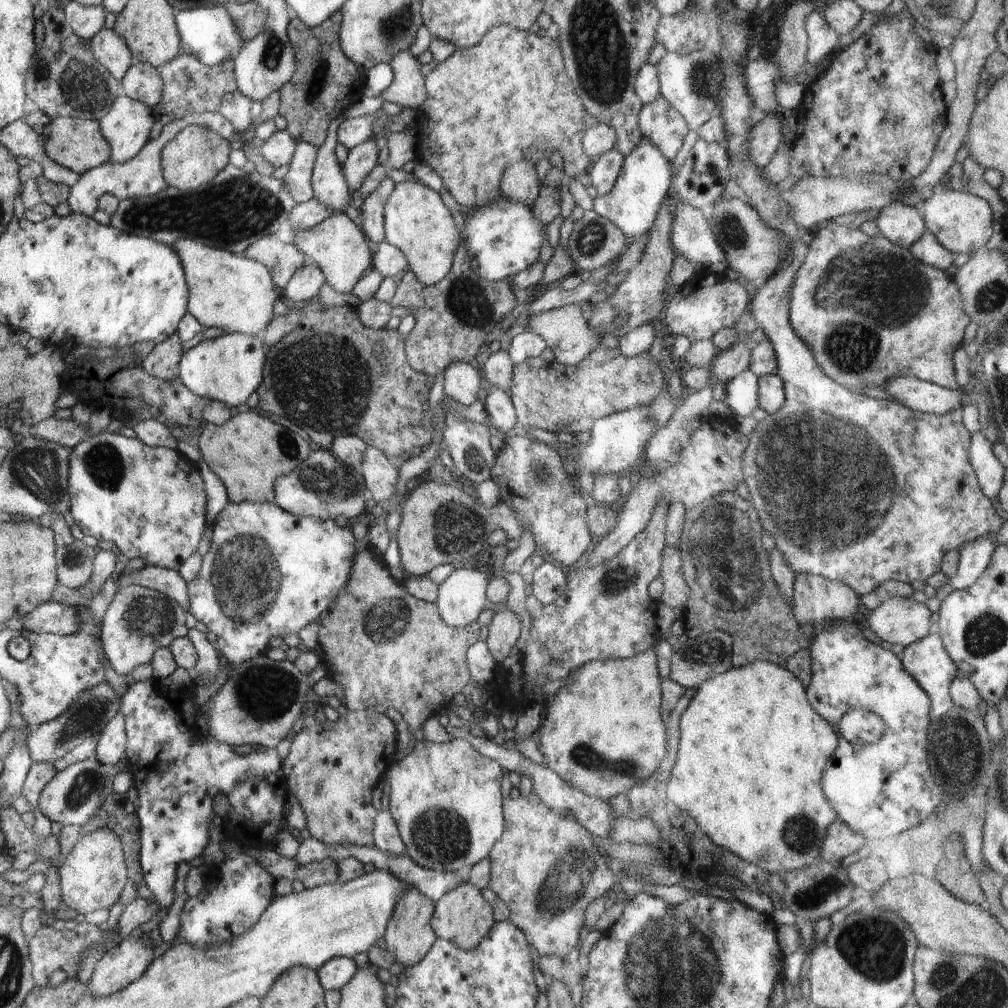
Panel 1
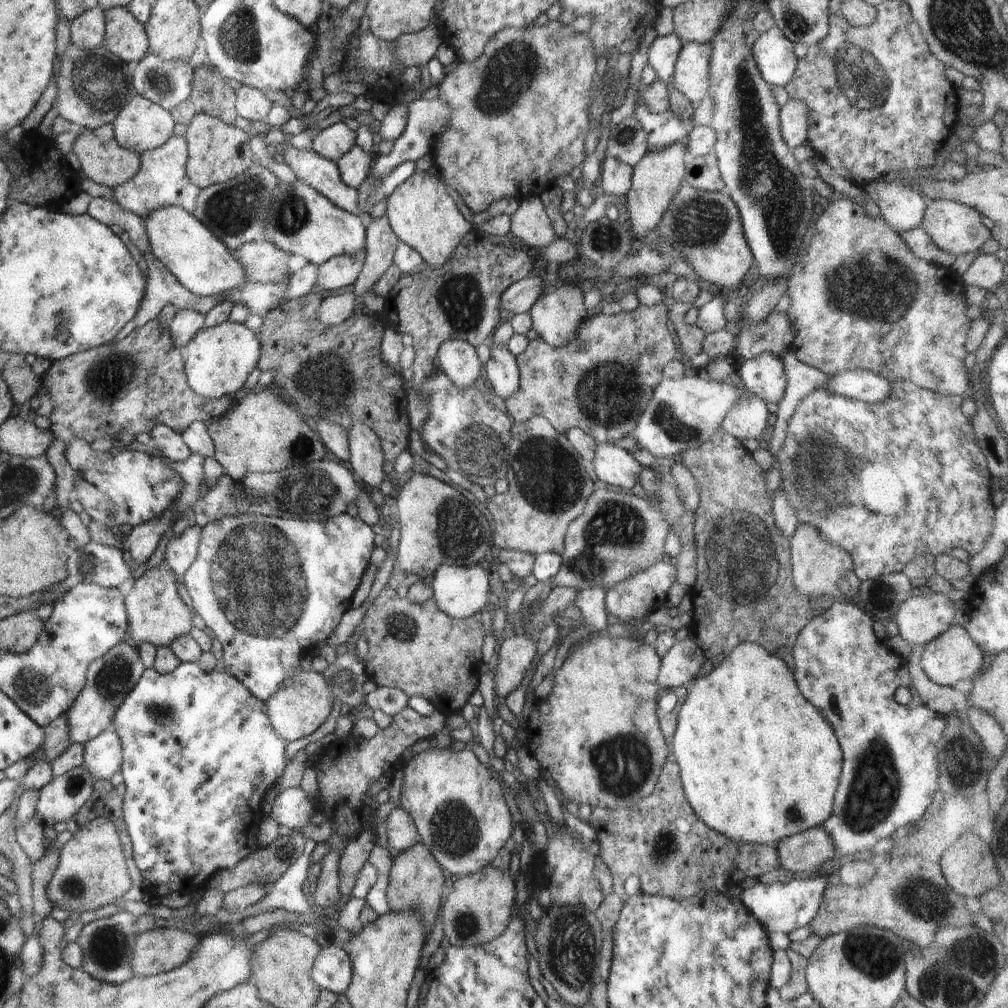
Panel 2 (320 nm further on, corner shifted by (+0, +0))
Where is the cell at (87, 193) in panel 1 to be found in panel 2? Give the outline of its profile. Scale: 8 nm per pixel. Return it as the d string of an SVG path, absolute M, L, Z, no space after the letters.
M180 135L171 136L162 147L144 151L140 158L141 168L135 178L113 188L114 198L119 205L139 217L146 216L151 210L167 206L181 206L189 213L194 213L201 188L189 179L187 173L187 140Z

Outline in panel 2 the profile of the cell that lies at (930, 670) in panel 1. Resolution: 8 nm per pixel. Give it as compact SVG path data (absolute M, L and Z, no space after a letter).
M950 625L946 632L925 645L921 654L921 667L927 677L937 685L945 687L954 687L959 680L976 677L976 674L982 670L982 664L984 664L983 650L960 625Z

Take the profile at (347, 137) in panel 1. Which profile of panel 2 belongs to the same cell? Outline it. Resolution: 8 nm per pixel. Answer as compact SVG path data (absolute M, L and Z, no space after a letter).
M341 120L318 132L312 142L312 150L336 163L355 145L355 140L356 133Z

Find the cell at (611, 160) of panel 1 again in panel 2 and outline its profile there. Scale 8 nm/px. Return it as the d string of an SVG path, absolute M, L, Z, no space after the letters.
M606 157L600 168L598 184L606 194L627 194L631 187L633 166L614 157Z

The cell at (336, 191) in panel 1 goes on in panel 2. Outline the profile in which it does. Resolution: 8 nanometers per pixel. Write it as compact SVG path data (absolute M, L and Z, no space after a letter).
M354 145L346 154L343 154L336 162L342 180L356 190L365 178L371 174L372 156L359 145Z

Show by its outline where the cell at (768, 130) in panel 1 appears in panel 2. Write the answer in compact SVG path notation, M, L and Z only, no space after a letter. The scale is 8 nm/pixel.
M790 99L779 109L781 135L790 150L794 150L808 140L808 112L807 104L798 99Z

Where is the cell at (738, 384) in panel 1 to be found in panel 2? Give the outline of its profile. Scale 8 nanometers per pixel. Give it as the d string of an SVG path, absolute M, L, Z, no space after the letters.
M750 394L728 411L721 428L730 436L743 440L760 440L766 437L768 414L771 411L762 399Z

